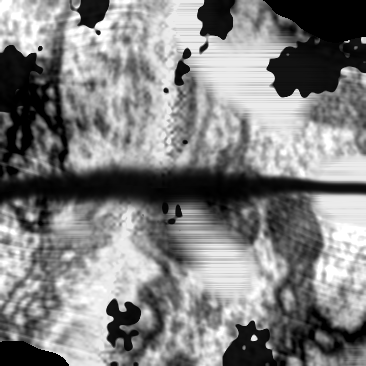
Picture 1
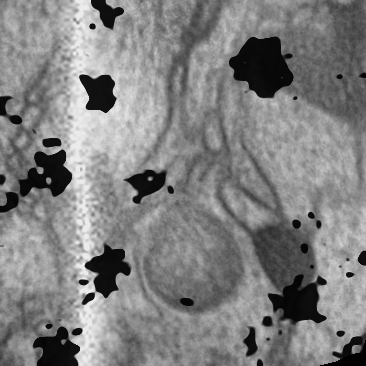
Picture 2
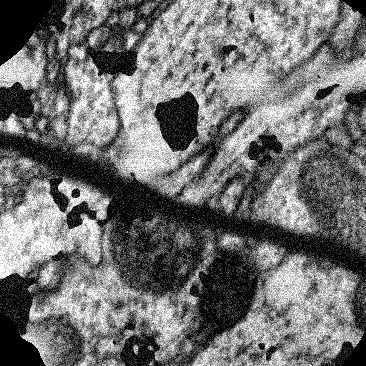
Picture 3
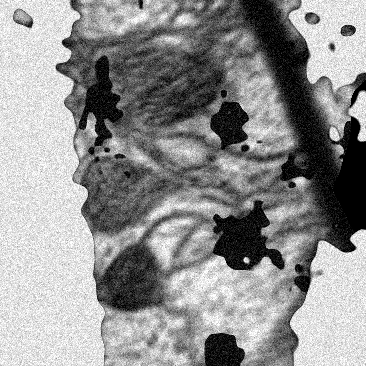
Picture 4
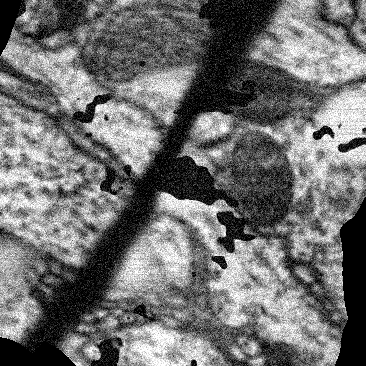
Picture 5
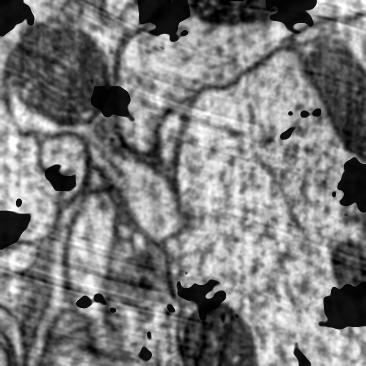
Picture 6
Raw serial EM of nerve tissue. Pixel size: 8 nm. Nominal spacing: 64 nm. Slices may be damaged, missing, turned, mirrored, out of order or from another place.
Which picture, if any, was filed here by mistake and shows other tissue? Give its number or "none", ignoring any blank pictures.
6

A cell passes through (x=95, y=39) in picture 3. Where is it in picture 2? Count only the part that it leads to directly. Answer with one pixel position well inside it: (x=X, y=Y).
(x=30, y=119)

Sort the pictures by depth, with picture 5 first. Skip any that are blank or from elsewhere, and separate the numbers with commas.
5, 1, 3, 2, 4

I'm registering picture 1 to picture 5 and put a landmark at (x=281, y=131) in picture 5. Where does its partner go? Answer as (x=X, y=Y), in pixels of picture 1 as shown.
(x=266, y=247)

